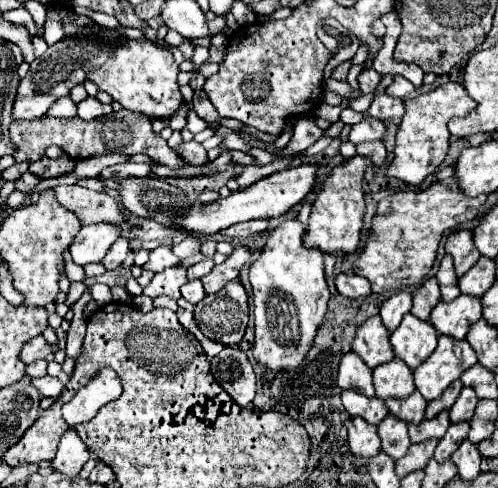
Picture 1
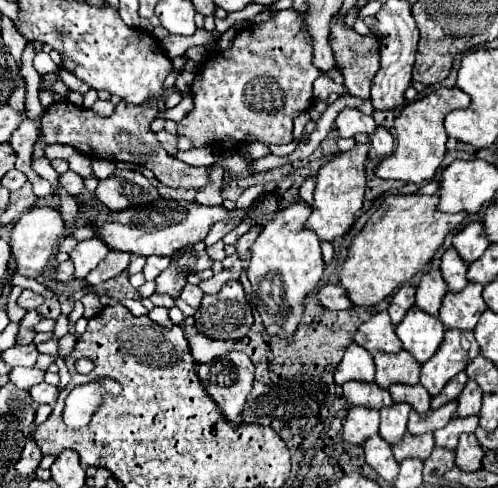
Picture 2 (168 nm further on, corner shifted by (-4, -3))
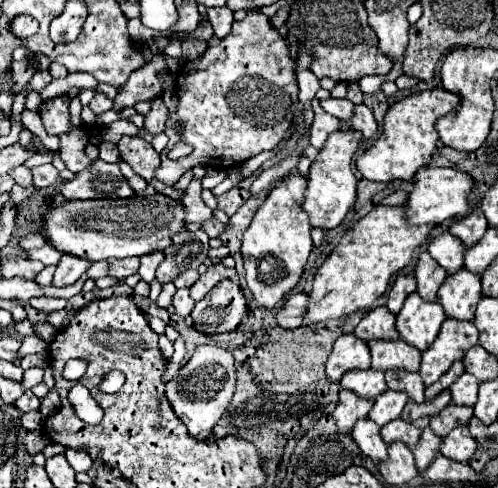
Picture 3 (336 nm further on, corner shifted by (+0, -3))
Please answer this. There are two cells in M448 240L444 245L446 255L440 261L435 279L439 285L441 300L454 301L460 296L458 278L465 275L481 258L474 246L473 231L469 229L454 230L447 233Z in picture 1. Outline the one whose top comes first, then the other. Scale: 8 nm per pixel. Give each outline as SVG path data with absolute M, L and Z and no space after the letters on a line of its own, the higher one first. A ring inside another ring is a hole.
M469 229L454 230L447 233L448 240L444 245L446 254L452 256L456 276L462 277L481 258L474 246L473 231Z
M444 255L444 258L440 261L438 273L436 273L435 279L439 285L441 294L441 300L444 302L454 301L460 296L461 291L458 287L458 276L453 267L453 260L451 255Z

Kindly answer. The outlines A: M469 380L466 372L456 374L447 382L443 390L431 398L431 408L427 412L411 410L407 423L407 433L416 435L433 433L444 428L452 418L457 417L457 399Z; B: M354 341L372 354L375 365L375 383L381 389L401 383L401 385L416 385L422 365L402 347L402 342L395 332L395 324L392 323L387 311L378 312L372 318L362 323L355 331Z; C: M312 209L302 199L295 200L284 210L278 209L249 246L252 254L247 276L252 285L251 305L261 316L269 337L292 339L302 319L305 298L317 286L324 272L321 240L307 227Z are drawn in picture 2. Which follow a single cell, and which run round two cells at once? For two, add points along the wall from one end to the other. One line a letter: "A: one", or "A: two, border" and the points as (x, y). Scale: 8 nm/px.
A: two, border (456, 400), (452, 399), (436, 408), (431, 408)
B: two, border (403, 349), (396, 353), (379, 352), (373, 357)
C: one

